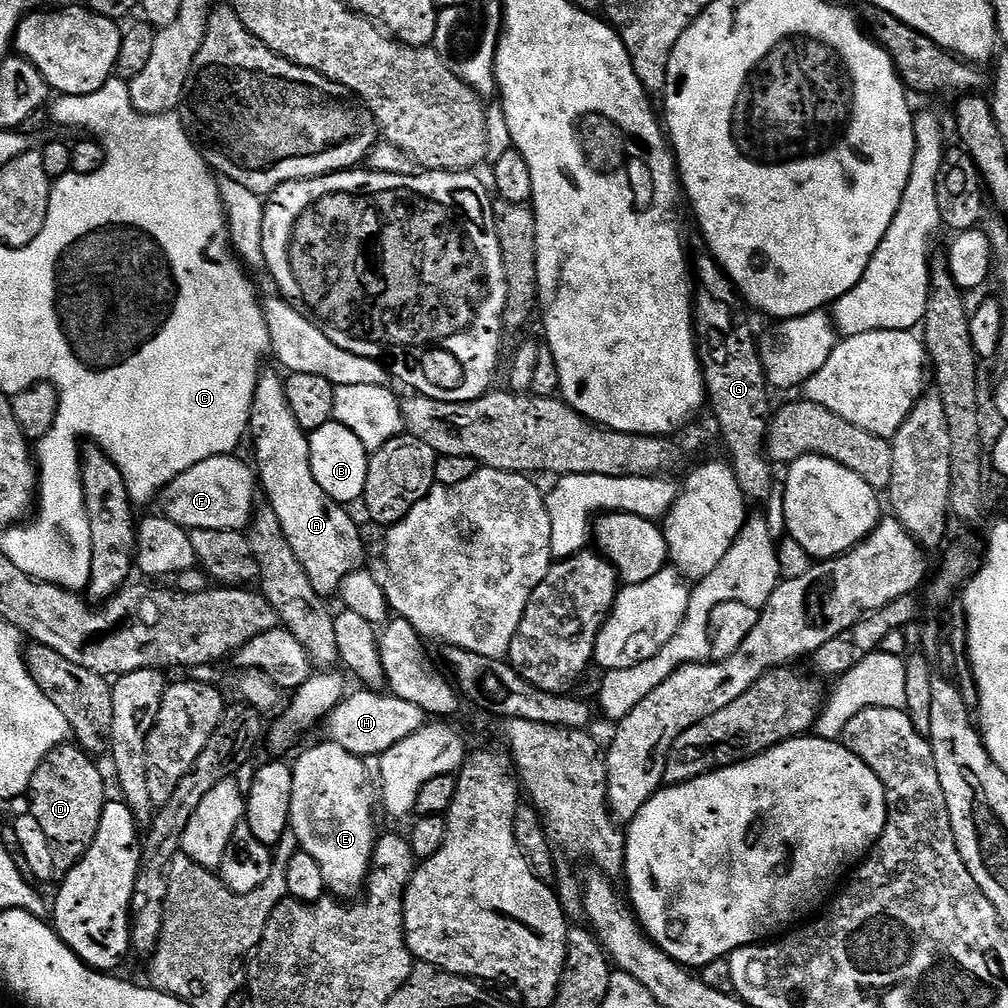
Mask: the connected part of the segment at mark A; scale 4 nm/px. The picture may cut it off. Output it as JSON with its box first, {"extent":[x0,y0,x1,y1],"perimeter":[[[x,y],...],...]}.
{"extent":[250,371,364,597],"perimeter":[[[261,371],[252,403],[250,440],[252,436],[252,444],[256,447],[254,468],[258,473],[258,484],[263,495],[264,492],[268,495],[267,503],[274,514],[278,514],[286,542],[290,542],[290,550],[294,550],[298,562],[302,562],[310,586],[314,586],[322,597],[335,597],[340,583],[352,572],[361,571],[364,540],[360,537],[359,526],[348,513],[351,511],[318,486],[310,466],[309,433],[298,426],[298,418],[286,400],[285,377],[276,372]]]}

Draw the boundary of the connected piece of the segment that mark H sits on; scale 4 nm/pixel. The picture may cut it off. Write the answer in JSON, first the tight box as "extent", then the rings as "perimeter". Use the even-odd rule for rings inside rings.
{"extent":[326,690,426,758],"perimeter":[[[380,690],[359,691],[353,696],[352,693],[345,695],[340,705],[332,709],[332,713],[326,717],[327,739],[331,743],[342,746],[361,758],[379,758],[386,750],[390,750],[390,746],[402,742],[402,738],[410,738],[410,734],[424,727],[426,713],[414,706],[414,702],[406,702]]]}

